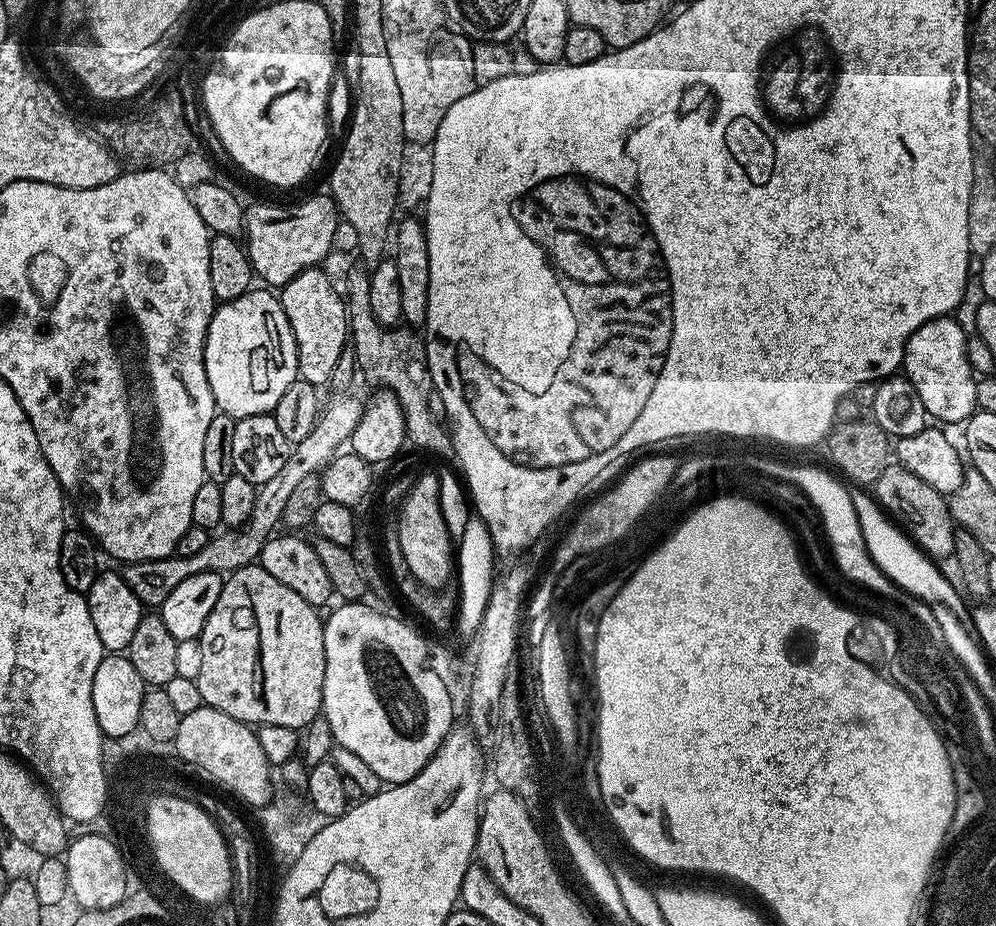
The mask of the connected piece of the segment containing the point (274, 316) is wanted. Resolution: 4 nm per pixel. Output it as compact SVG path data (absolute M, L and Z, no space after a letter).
M256 291L223 301L213 311L204 343L206 378L217 409L233 418L271 413L286 386L298 378L296 339L280 301L273 293Z

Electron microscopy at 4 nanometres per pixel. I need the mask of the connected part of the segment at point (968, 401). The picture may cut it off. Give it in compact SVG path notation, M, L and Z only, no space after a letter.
M939 316L937 320L927 320L918 326L904 347L903 375L907 376L914 390L918 390L918 398L922 398L925 413L944 426L960 424L977 411L977 377L968 361L967 345L968 337L956 319Z

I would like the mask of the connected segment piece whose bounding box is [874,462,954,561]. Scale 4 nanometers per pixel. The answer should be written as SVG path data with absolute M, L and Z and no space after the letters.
M888 463L886 470L882 470L876 479L874 499L889 517L904 520L903 527L910 533L911 539L933 561L954 552L954 521L945 493L934 490L930 482L922 482L922 478L918 478L918 474L914 474L906 465Z

